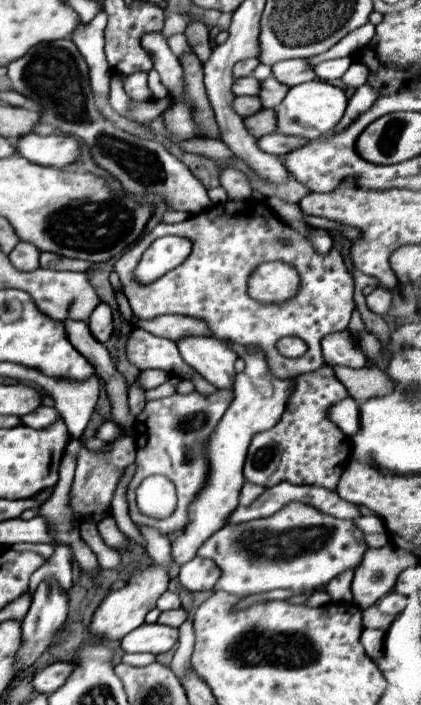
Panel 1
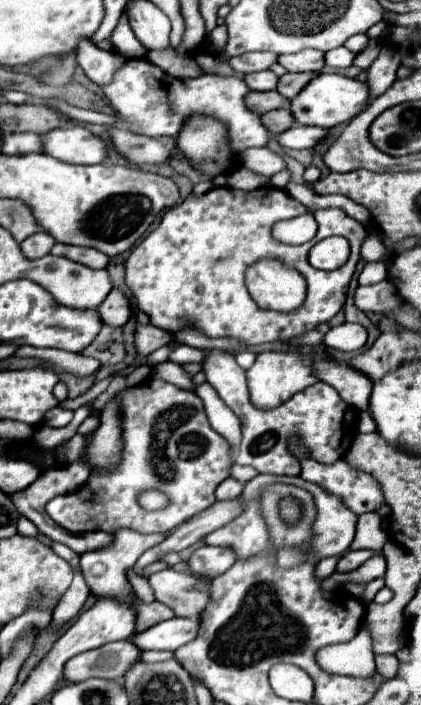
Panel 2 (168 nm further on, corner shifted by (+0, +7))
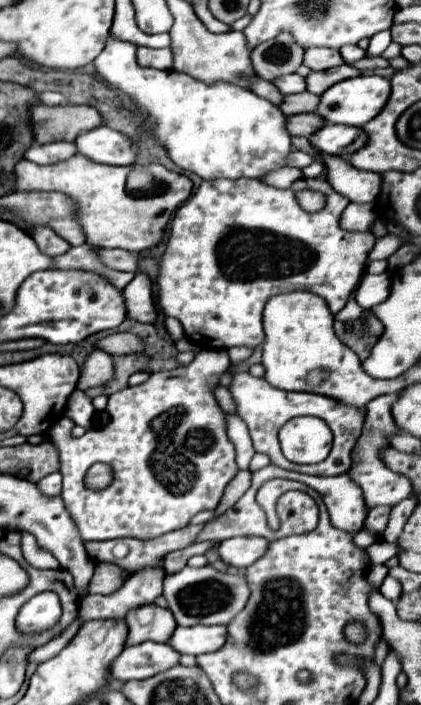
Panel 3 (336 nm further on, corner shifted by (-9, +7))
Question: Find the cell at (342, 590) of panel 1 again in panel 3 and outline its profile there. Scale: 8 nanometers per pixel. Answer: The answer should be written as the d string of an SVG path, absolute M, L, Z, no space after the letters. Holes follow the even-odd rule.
M377 541L371 547L365 549L367 557L369 557L369 565L377 565L377 563L385 563L387 559L395 557L399 553L399 547L387 541Z

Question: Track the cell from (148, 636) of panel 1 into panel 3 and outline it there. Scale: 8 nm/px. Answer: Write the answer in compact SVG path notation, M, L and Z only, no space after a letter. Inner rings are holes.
M193 625L193 627L177 627L173 637L167 641L177 649L177 653L201 655L221 649L227 639L225 625Z

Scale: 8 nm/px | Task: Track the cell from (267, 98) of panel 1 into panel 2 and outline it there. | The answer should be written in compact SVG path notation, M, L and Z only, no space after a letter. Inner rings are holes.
M314 71L314 73L286 73L286 75L280 77L278 93L282 93L282 95L288 97L288 99L292 99L292 97L296 97L316 75L318 75L318 71Z

